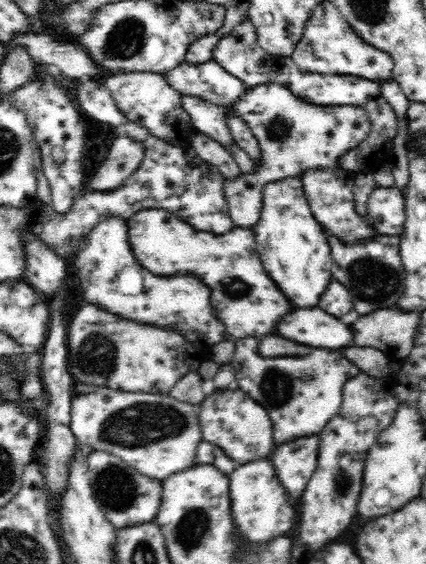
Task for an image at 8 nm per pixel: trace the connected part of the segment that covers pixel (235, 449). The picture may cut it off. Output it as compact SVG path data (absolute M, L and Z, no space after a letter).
M241 389L207 395L207 399L197 408L202 439L223 449L236 464L247 465L253 461L269 459L277 447L267 410Z

